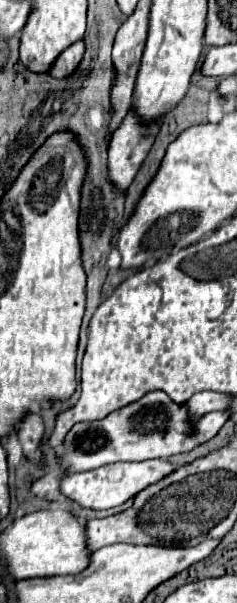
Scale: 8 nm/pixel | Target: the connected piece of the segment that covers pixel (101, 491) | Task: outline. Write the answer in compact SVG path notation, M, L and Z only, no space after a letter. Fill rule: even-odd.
M149 459L141 463L111 463L103 465L101 469L93 469L87 473L75 473L61 479L61 493L71 499L73 503L85 507L85 509L109 509L125 503L129 497L137 495L147 485L159 481L167 473L171 473L175 467L167 463L165 459Z

